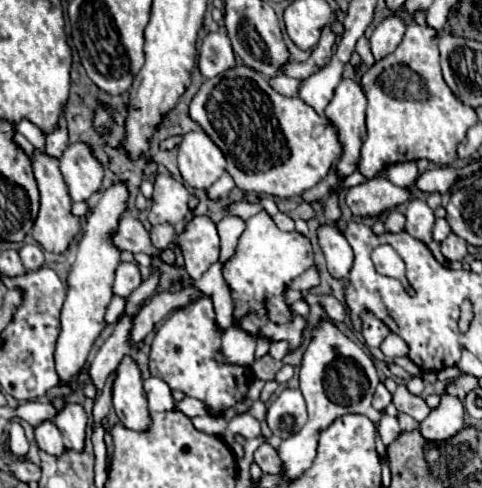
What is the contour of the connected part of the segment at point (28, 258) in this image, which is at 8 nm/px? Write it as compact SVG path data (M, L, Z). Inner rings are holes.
M24 244L20 248L20 258L26 270L38 270L44 266L44 252L38 244Z

